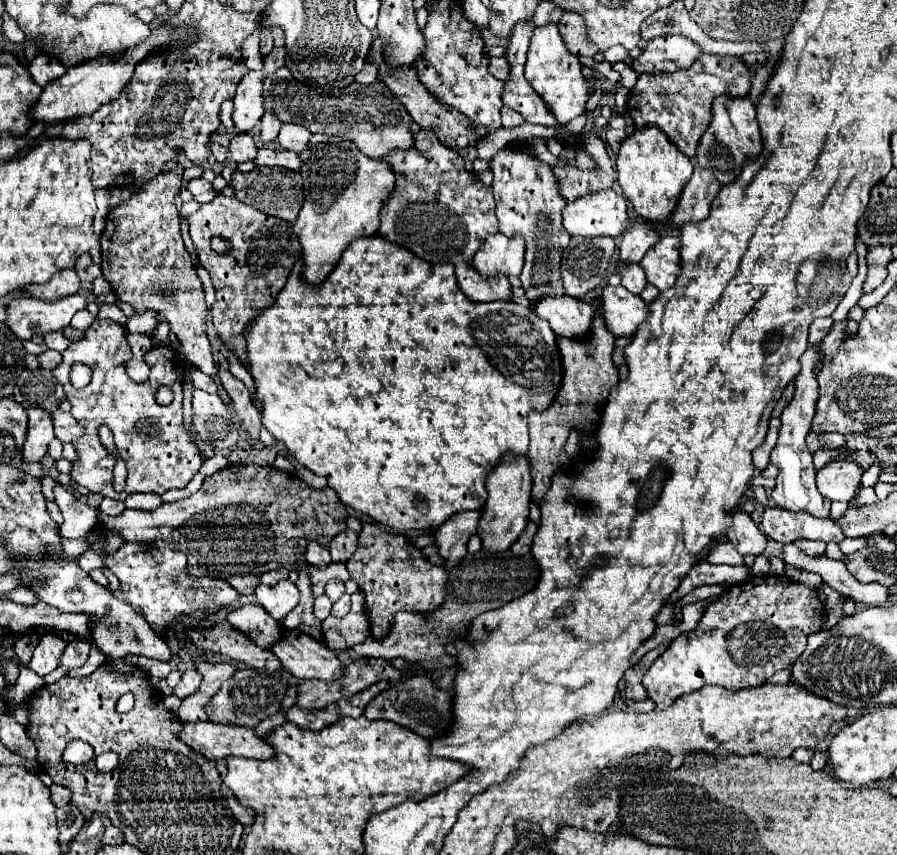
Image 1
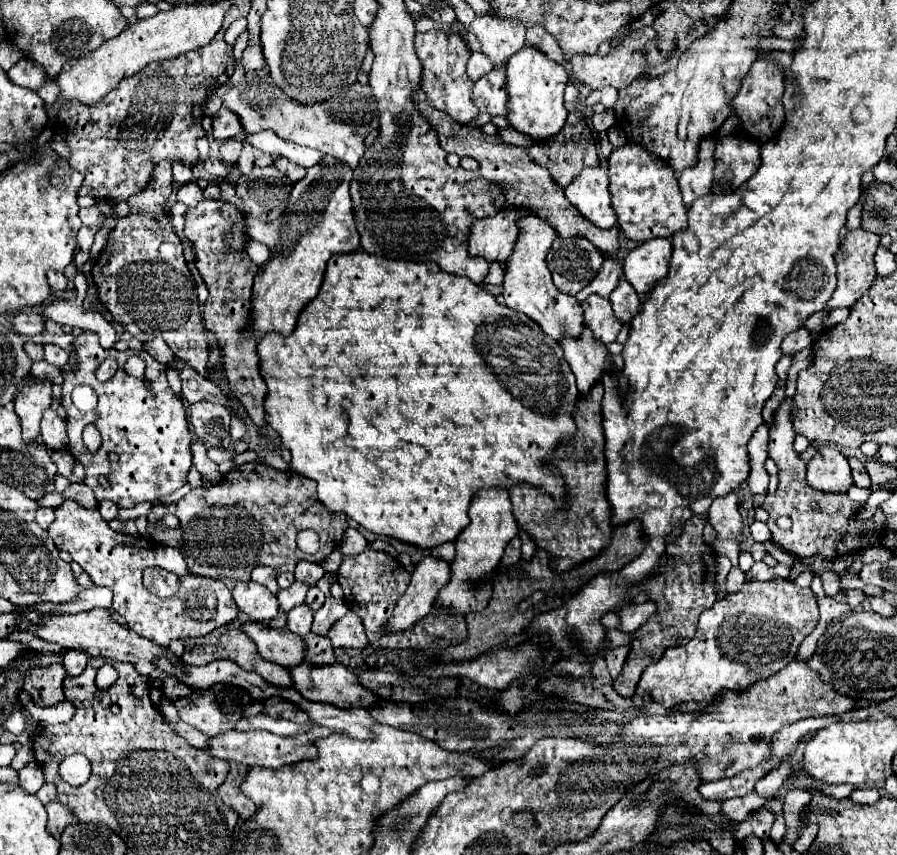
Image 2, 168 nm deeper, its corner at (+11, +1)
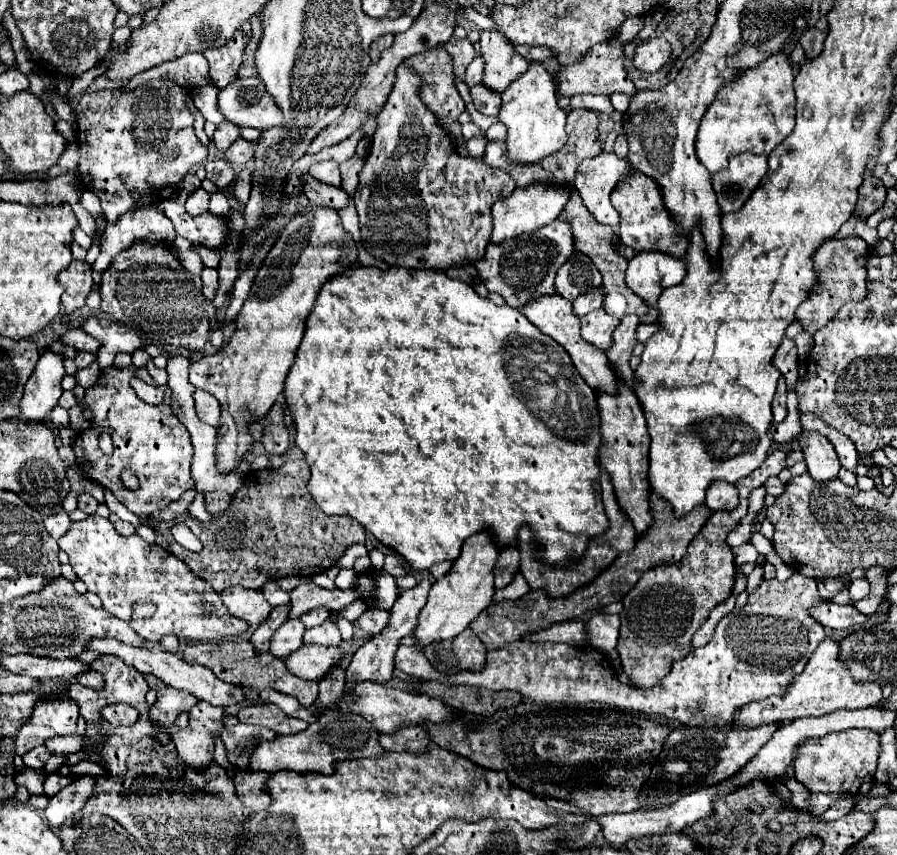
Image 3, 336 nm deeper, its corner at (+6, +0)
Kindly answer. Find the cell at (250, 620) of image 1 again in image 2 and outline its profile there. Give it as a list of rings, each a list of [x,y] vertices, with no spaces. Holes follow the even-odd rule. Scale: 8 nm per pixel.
[[[244,622],[240,628],[256,644],[258,654],[264,660],[272,660],[290,668],[292,664],[300,664],[304,658],[302,638],[294,636],[288,628],[268,628],[260,622]]]

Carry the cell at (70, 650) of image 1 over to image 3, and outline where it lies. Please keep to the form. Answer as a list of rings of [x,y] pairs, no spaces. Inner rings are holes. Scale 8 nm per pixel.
[[[93,671],[93,673],[83,673],[81,677],[77,677],[77,681],[89,689],[103,689],[105,681],[103,681],[103,675],[99,671]]]

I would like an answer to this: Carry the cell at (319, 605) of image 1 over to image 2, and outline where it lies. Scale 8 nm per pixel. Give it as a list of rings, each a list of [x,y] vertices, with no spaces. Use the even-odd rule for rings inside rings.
[[[300,604],[296,608],[292,608],[288,612],[288,628],[298,634],[298,636],[304,636],[310,632],[310,626],[312,626],[312,618],[314,618],[314,612],[308,604]]]

